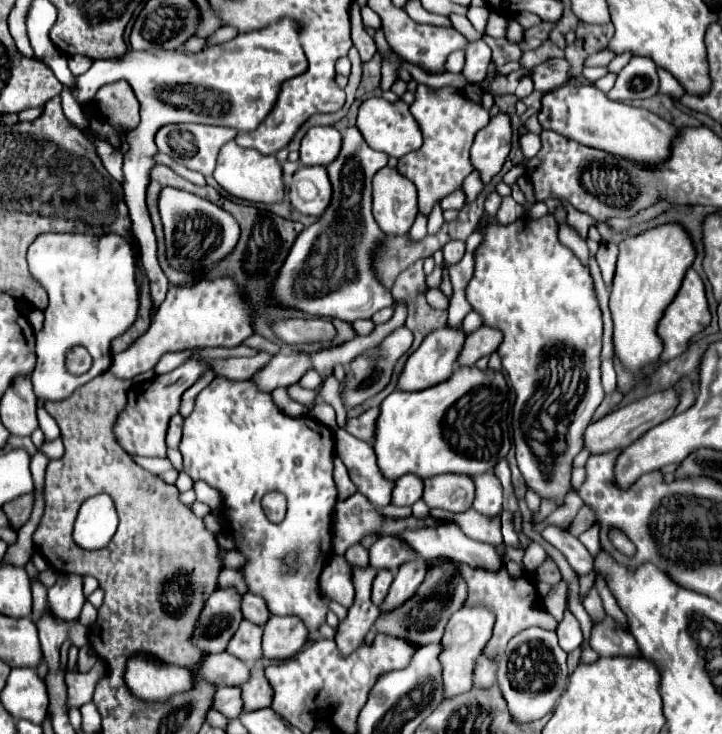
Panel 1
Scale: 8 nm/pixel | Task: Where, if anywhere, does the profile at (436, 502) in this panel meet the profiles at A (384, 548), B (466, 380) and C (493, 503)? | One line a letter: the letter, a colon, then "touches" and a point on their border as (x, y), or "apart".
A: apart
B: touches (449, 473)
C: touches (475, 492)

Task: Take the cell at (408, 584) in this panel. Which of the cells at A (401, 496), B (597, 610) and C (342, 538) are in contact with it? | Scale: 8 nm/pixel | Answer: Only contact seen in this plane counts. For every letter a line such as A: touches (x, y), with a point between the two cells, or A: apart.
A: apart
B: apart
C: apart

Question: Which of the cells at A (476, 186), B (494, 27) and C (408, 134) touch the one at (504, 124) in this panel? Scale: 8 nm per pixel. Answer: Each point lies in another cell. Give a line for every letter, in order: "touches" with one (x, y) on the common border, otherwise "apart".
A: touches (480, 175)
B: apart
C: apart

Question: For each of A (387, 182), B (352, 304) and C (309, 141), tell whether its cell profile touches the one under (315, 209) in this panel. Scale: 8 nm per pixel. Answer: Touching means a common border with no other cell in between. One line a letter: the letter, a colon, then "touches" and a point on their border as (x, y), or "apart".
A: apart
B: touches (332, 191)
C: touches (313, 164)

